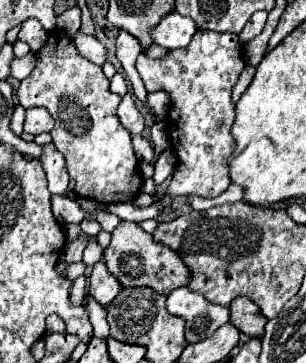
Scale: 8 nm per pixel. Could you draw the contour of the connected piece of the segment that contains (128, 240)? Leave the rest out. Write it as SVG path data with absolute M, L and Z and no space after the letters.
M123 221L113 233L111 233L111 245L105 251L105 265L107 269L119 279L123 287L151 287L153 291L161 295L169 295L173 289L187 285L191 279L189 267L181 261L177 253L173 253L171 247L165 247L161 243L155 243L149 233L145 233L137 223Z

